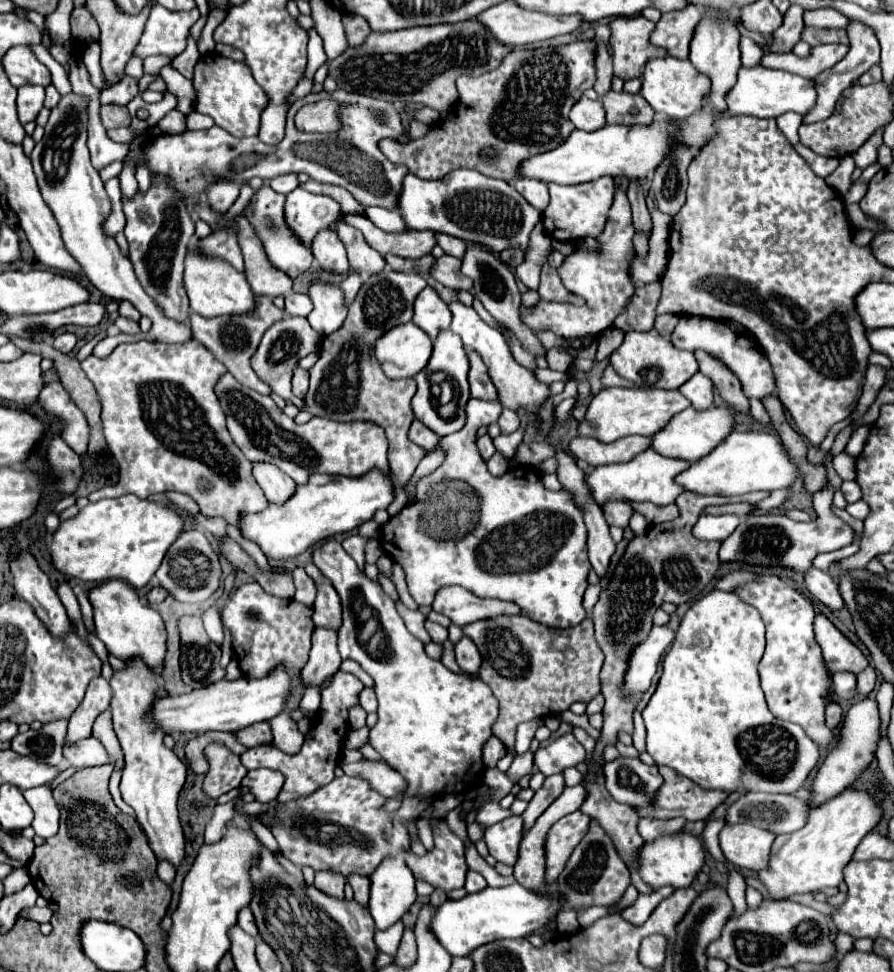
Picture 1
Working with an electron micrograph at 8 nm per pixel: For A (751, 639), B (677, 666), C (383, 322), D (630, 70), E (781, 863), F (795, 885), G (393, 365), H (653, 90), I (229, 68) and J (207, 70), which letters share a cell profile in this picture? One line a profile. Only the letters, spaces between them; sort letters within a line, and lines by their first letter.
A B
C
D
E F
G
H
I J

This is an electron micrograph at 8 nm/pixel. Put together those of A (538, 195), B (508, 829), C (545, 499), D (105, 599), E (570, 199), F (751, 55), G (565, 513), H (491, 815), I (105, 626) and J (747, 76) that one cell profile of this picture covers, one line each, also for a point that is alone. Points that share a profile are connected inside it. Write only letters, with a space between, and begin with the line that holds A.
A
B
C G
D I
E
F
H
J

